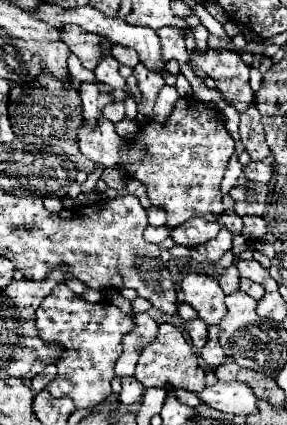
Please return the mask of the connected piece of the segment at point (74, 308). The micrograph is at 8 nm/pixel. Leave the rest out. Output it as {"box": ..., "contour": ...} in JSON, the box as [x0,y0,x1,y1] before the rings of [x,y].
{"box":[35,283,131,409],"contour":[[[59,283],[41,301],[35,313],[35,323],[43,341],[65,347],[65,355],[57,361],[57,375],[47,385],[47,391],[55,397],[69,395],[77,409],[97,407],[111,393],[113,367],[123,351],[121,337],[131,331],[131,317],[107,301],[95,305],[85,303],[67,287],[67,283]]]}

